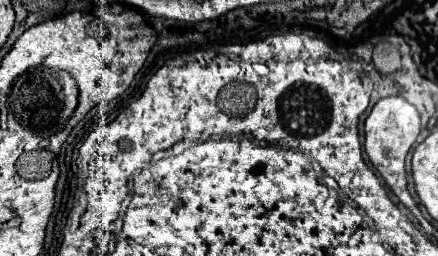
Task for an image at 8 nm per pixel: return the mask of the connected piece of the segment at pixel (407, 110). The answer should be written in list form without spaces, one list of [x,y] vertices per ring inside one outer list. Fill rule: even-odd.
[[[398,95],[384,97],[372,107],[370,115],[366,117],[364,129],[366,129],[364,149],[368,153],[368,159],[378,169],[378,173],[382,175],[382,179],[386,181],[390,191],[400,199],[400,203],[404,203],[412,213],[420,213],[416,203],[408,195],[408,189],[406,189],[408,181],[406,181],[406,169],[404,169],[404,157],[406,157],[408,149],[414,145],[414,141],[416,141],[416,137],[420,133],[420,115],[418,115],[418,111]]]

